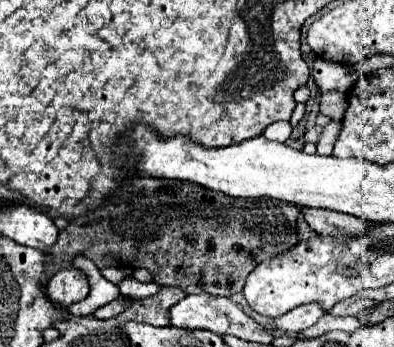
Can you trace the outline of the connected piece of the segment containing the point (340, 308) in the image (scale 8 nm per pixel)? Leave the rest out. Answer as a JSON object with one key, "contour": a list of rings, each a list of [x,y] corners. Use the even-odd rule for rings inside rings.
{"contour":[[[351,296],[347,300],[341,300],[339,304],[335,304],[335,308],[331,308],[337,316],[359,316],[363,310],[371,310],[375,306],[373,300],[369,298],[361,298],[361,296]]]}

